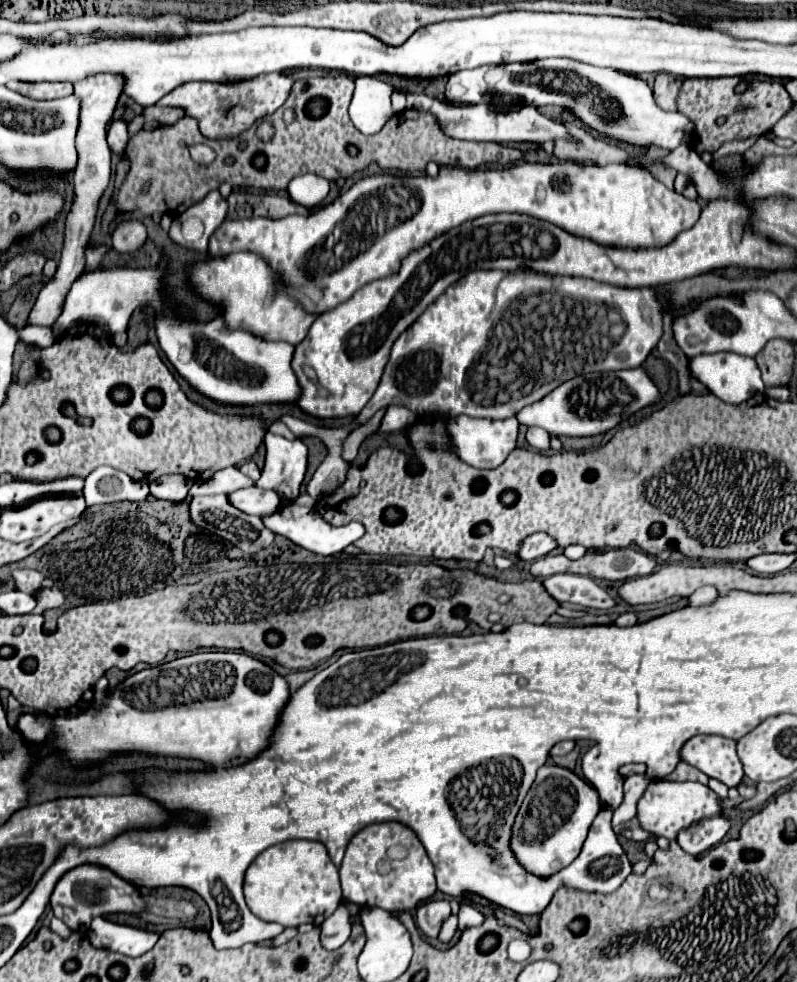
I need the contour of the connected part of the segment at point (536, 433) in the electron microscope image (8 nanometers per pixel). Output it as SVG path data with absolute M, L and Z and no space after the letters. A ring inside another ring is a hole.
M528 428L528 444L536 450L550 450L550 434L542 428Z

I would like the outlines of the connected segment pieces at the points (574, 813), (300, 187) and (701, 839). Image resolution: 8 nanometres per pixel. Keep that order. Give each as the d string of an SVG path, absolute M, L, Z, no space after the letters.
M544 764L536 772L536 780L516 816L510 842L512 852L516 852L520 864L536 876L550 876L552 872L558 872L580 854L584 836L588 834L588 828L600 808L602 804L592 784L578 778L572 770L556 764Z
M304 174L304 176L296 176L290 184L288 184L288 194L290 198L312 210L316 208L326 196L328 196L328 190L330 190L330 184L328 180L320 178L320 176L314 176L314 174Z
M720 816L708 818L708 820L700 820L696 824L692 824L690 828L684 828L676 842L680 844L680 848L692 856L698 856L702 852L706 852L708 848L712 848L714 844L718 844L730 830L730 820Z

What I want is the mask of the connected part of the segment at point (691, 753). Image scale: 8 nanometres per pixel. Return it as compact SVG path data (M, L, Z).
M692 736L680 748L680 760L702 770L706 776L724 782L728 788L738 786L744 778L736 742L724 736Z

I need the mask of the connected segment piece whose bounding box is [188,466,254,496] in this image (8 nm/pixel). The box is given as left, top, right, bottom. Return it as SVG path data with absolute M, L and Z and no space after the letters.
M224 468L214 472L214 476L206 482L196 482L190 488L190 496L202 496L202 494L232 494L234 490L240 490L244 486L254 486L254 482L244 476L238 468Z

